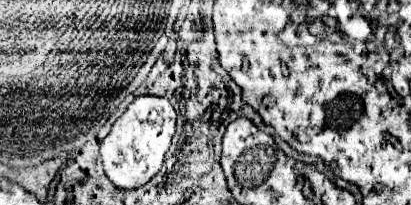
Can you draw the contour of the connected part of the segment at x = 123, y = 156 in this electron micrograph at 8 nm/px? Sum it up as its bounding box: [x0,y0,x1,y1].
[100,95,176,189]

